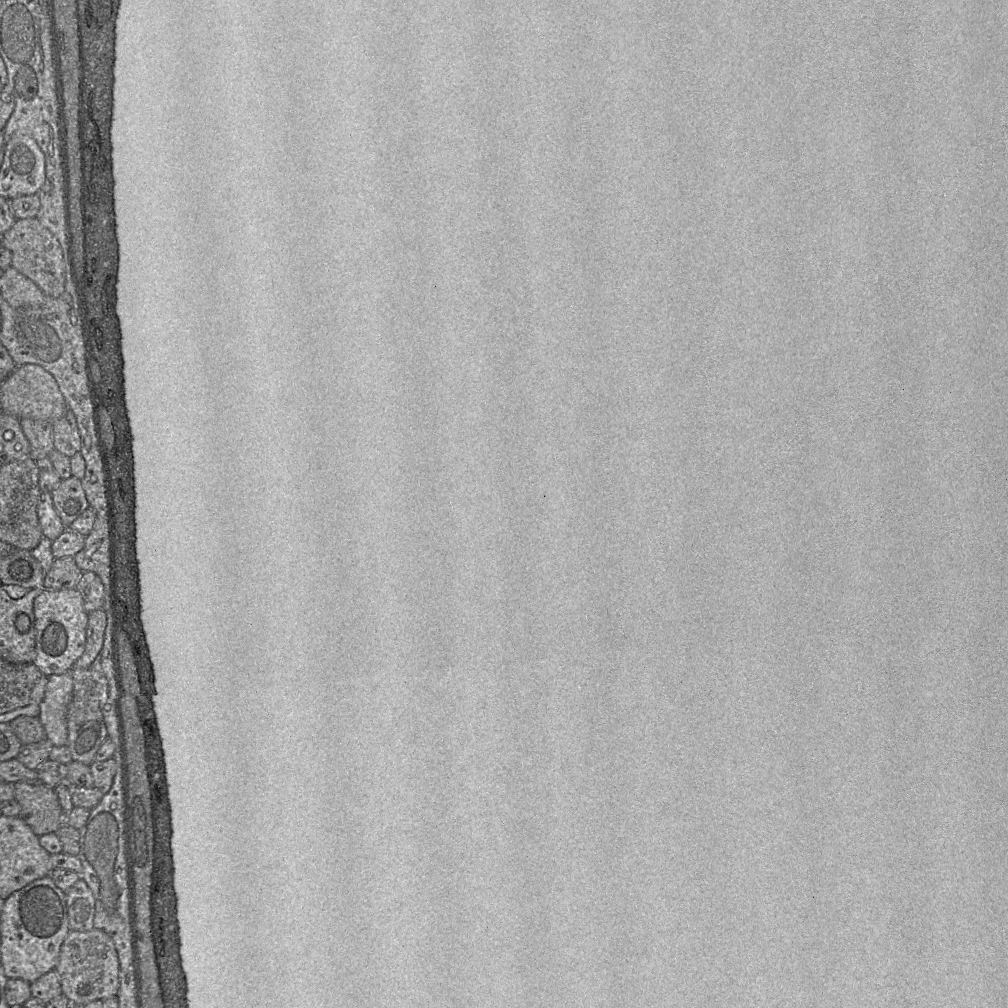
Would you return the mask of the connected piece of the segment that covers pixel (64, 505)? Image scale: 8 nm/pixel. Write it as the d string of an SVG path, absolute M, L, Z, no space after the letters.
M73 476L62 480L51 495L65 527L69 527L89 507L81 480Z

